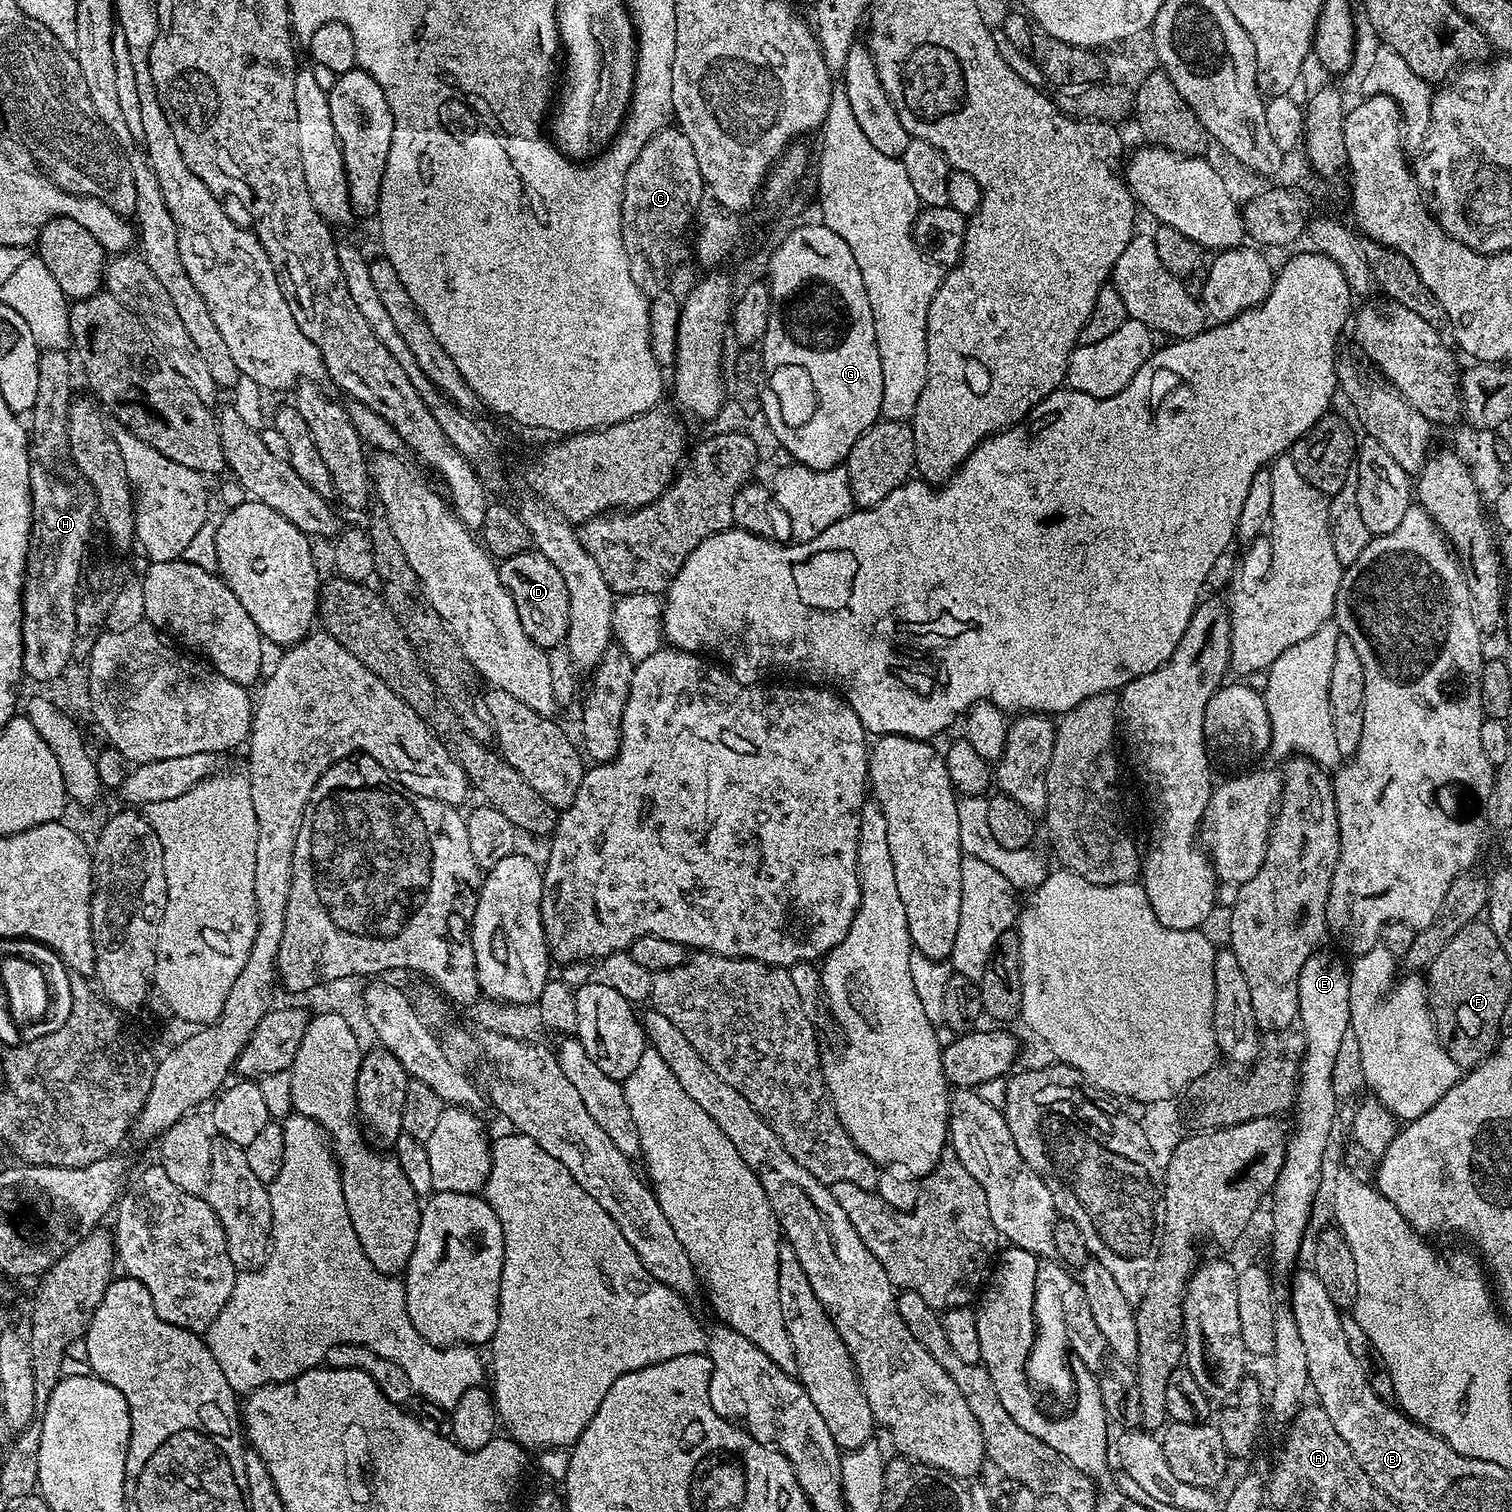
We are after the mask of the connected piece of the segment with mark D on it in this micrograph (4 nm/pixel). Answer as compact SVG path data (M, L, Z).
M529 550L514 554L514 558L499 561L498 567L506 590L514 598L522 630L526 630L531 640L542 649L549 650L563 645L568 639L570 602L566 594L566 582L562 582L562 574L558 574L550 558L538 551Z

